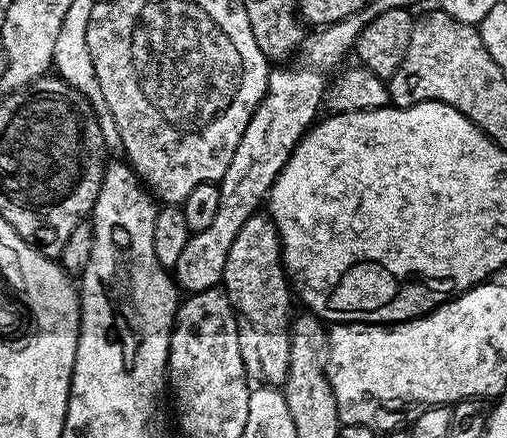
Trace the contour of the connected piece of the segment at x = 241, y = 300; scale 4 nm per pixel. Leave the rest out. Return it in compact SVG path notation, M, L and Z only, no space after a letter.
M256 212L249 216L234 237L233 244L229 244L221 286L227 291L227 299L235 310L235 322L239 325L239 347L253 367L254 377L256 374L263 378L259 380L264 383L282 387L289 372L293 290L283 265L279 233L266 213Z

